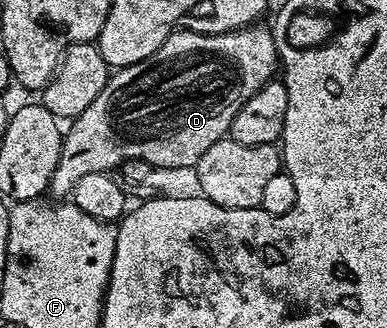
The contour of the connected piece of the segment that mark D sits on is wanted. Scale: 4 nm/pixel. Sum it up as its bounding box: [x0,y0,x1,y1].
[49,27,279,198]

